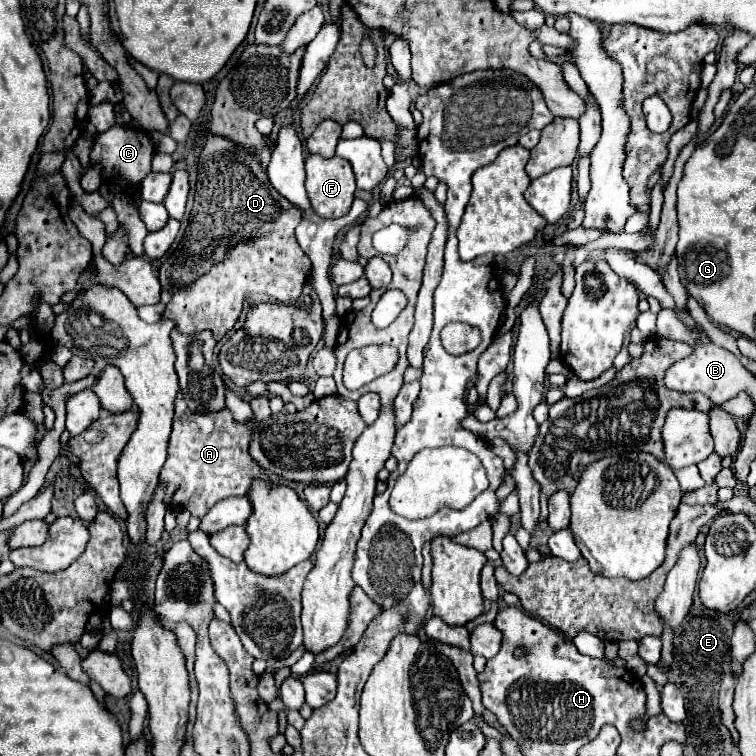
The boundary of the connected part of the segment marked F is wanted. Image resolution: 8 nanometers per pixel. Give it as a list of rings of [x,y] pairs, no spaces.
[[[308,155],[306,157],[306,191],[308,199],[312,203],[312,211],[324,219],[336,219],[342,217],[350,211],[352,197],[356,191],[356,181],[354,181],[354,171],[350,163],[342,157],[320,157],[320,155]]]

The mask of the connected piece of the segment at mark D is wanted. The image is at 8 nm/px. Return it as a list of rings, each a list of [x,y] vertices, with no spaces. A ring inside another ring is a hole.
[[[208,133],[198,163],[196,197],[188,227],[178,247],[162,261],[158,269],[162,289],[172,295],[162,319],[174,321],[174,327],[180,333],[194,333],[206,323],[206,329],[210,329],[218,341],[234,327],[246,295],[266,293],[270,299],[280,303],[296,301],[304,283],[308,281],[312,267],[308,255],[300,249],[294,237],[294,229],[302,221],[300,213],[302,211],[296,205],[288,203],[288,199],[284,199],[268,183],[268,175],[260,169],[252,155],[248,155],[248,151],[236,149],[236,145],[228,143],[228,139],[220,139],[218,135]]]

